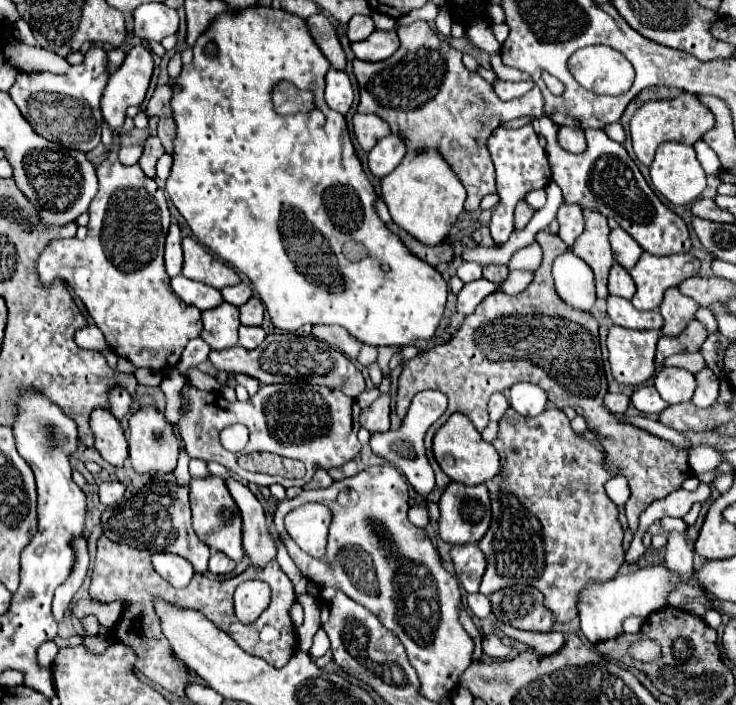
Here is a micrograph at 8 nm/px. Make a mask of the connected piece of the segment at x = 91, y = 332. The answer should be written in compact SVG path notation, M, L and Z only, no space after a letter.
M96 325L80 329L80 331L76 333L76 343L78 343L80 347L84 347L84 349L96 349L96 351L108 349L106 339L104 339L102 331L100 331Z

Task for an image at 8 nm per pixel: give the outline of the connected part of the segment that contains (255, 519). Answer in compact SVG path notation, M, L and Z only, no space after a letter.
M228 479L228 489L240 507L244 521L244 551L254 567L264 567L276 559L276 543L266 525L266 513L256 495L236 479Z

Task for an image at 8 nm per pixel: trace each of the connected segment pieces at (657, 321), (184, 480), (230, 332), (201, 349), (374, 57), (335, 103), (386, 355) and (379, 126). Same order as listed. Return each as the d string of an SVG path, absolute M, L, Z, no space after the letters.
M608 297L608 315L610 319L620 325L620 327L628 327L628 329L662 329L662 315L660 311L640 311L636 309L630 301L622 299L622 297Z
M182 441L177 467L174 471L177 481L178 483L180 483L180 485L187 485L191 480L191 476L189 474L189 469L188 469L188 464L190 462L190 459L191 458L189 457L189 455L185 450L184 442Z
M222 303L220 307L214 307L210 311L202 313L204 329L200 337L216 351L234 347L238 343L238 307L230 303Z
M200 337L192 339L192 341L186 345L186 349L184 349L184 353L182 353L182 357L180 357L178 365L176 365L178 371L182 373L186 385L190 385L190 379L188 379L190 369L194 369L198 363L206 361L206 359L208 359L208 353L210 353L210 347L206 347L206 343L202 343Z
M396 29L390 31L374 31L370 39L352 43L352 51L362 61L382 61L396 53L400 47L400 39L396 35Z
M330 67L326 75L326 103L334 111L346 115L352 105L352 99L354 99L354 91L352 91L352 83L346 71L338 71Z
M380 347L378 349L378 367L382 369L382 373L384 375L390 375L390 367L388 367L388 361L390 361L390 357L394 355L398 351L398 347Z
M354 115L354 135L364 151L370 151L378 139L386 137L390 133L390 127L386 121L382 121L378 115Z

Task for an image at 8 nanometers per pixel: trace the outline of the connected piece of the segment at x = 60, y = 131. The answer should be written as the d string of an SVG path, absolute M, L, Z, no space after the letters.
M90 47L80 65L72 65L66 73L40 73L40 71L18 71L10 97L18 105L20 113L32 125L32 129L44 139L56 141L62 147L76 149L82 153L92 151L100 143L102 111L100 97L108 81L108 57L104 49Z

